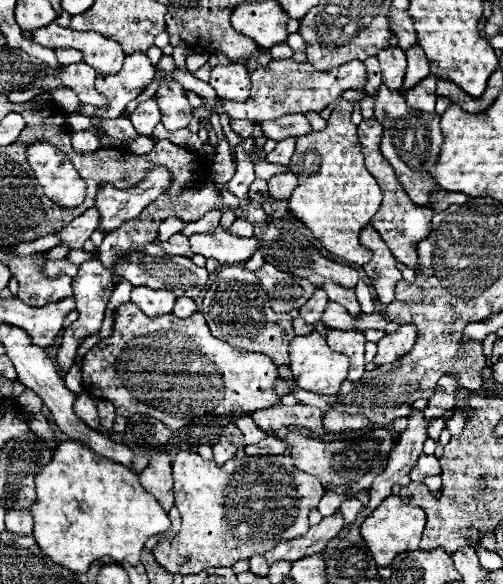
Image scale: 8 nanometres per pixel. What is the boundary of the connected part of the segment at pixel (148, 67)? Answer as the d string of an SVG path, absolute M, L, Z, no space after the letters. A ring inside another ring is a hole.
M134 53L124 59L118 73L98 75L98 91L108 97L109 105L100 109L82 105L79 114L89 117L114 119L122 115L126 105L140 95L140 91L154 79L154 65L144 53Z

